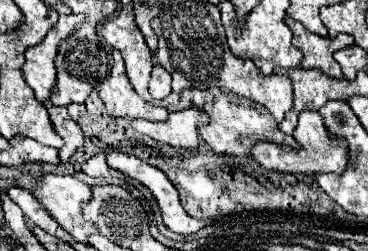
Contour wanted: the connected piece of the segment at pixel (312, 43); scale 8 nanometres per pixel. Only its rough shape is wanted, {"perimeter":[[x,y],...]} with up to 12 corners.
{"perimeter":[[286,16],[302,68],[342,78],[334,52],[352,44],[346,34],[322,38]]}

